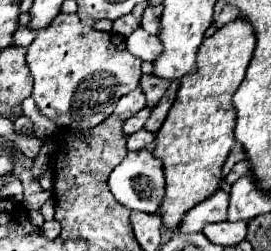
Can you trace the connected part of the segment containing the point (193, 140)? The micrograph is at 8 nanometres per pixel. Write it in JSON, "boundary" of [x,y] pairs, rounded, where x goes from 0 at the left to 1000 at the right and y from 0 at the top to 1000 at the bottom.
{"boundary":[[[897,76],[838,92],[756,155],[727,203],[727,283],[668,307],[653,394],[579,522],[565,618],[601,641],[609,689],[609,785],[579,857],[601,896],[646,928],[690,841],[779,785],[815,737],[823,649],[867,578],[867,434],[852,394],[904,307],[934,195],[941,131]]]}

